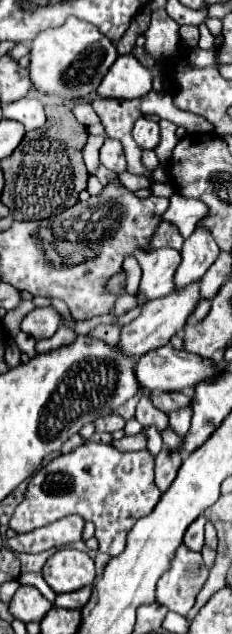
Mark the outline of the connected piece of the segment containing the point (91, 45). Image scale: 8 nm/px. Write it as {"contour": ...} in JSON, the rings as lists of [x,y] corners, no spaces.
{"contour":[[[70,17],[62,27],[46,29],[32,41],[30,51],[30,79],[40,93],[58,97],[58,99],[76,99],[84,97],[90,91],[96,91],[112,63],[116,61],[118,51],[110,39],[106,39],[98,27]]]}

